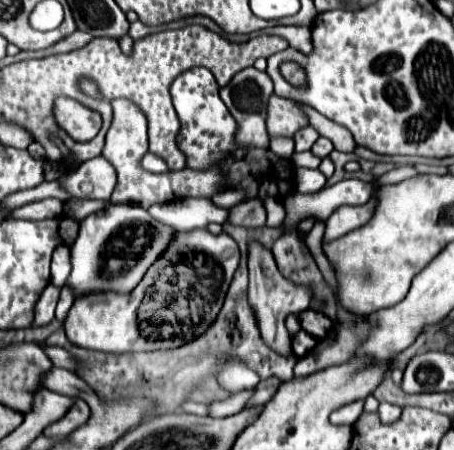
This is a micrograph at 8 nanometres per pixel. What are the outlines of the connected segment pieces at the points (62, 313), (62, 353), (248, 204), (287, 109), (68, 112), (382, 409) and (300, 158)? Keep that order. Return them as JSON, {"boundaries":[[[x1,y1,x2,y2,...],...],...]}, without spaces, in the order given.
{"boundaries":[[[63,287,63,289,61,289,59,303,57,303,55,310,55,319,57,319,59,323,63,323,63,321,65,321,65,317,67,317,67,311,71,309,73,301,75,301,75,299,71,299,71,291,67,291,67,289]],[[43,347,43,349,47,349,49,359,53,359,55,367,63,367,63,369,71,369,71,371,75,369,75,363,71,363,71,357,67,355,65,349,61,349,61,347]],[[249,199,239,203,239,207,231,207,229,223,243,227,261,227,265,225,267,211,259,199]],[[273,95,267,103,267,133,269,137,295,137,295,133,307,127,307,115,295,107,291,99]],[[67,97,55,101,55,119,75,141,89,141,101,129,101,115,97,111,91,111]],[[381,403,377,409,377,415,381,423,395,423,401,417,401,407,391,405,391,403]],[[311,151,295,153,295,155,293,155,293,165,295,165,295,167,307,167,307,169,319,169,321,159,315,157]]]}

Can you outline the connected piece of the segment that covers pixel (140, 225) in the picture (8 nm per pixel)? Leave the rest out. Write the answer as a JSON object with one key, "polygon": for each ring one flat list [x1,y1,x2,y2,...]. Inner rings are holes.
{"polygon":[[109,205,79,223,77,239,71,245,71,273,65,285,75,297,105,291,131,293,147,269,167,251,175,233,171,225,155,221,149,211,139,205]]}

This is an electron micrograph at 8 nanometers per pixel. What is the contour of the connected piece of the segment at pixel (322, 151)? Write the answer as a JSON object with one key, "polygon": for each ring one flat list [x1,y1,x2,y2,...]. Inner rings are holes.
{"polygon":[[319,137,319,139,315,141,315,145,313,145,311,151,323,159,323,157,327,157,327,155,333,151,333,143,331,143,329,139,325,139,325,137]]}

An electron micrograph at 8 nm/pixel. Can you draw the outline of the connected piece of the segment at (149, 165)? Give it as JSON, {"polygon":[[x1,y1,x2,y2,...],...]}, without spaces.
{"polygon":[[147,153,147,155,143,157,141,165,143,165,147,171,151,171,151,173,165,173,165,171,169,171,169,169,167,169,167,163,165,163,159,155,153,155,153,153]]}

